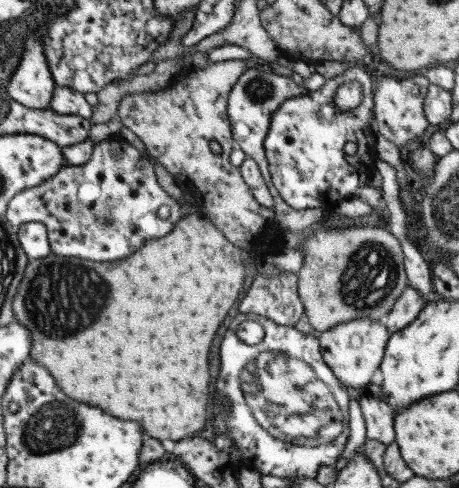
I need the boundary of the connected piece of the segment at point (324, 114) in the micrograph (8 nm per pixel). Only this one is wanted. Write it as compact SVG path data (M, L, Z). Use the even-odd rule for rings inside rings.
M360 64L351 65L351 67L344 70L344 72L334 75L331 78L324 80L324 84L322 87L317 90L309 90L308 94L304 94L302 96L292 96L290 98L286 98L272 113L268 132L265 135L265 139L263 140L263 153L266 159L267 168L269 171L269 175L271 176L271 183L273 187L276 189L276 192L282 198L282 201L291 207L292 209L316 209L316 207L327 207L327 211L331 214L331 209L335 208L340 202L344 201L345 198L352 198L354 193L358 191L363 185L366 185L368 181L371 179L375 171L374 163L377 161L377 152L375 151L375 135L373 133L373 129L371 129L371 117L373 117L373 101L372 101L372 80L371 77L365 72L365 67ZM352 81L360 82L360 103L351 111L345 111L345 113L341 113L336 106L334 106L334 102L332 102L332 97L334 97L336 93L336 89L338 86Z

